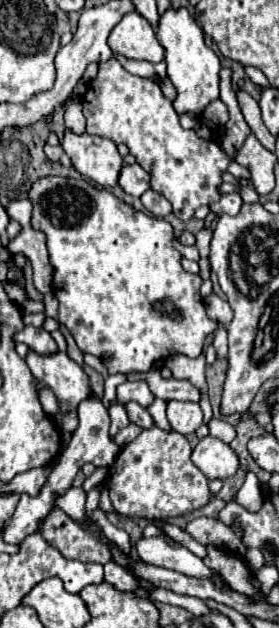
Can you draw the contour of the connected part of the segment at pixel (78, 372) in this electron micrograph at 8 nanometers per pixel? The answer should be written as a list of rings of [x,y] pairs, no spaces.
[[[28,352],[26,364],[32,372],[32,376],[48,386],[58,402],[60,402],[60,412],[62,412],[62,430],[64,432],[74,432],[78,426],[78,404],[86,398],[90,398],[90,380],[84,374],[84,370],[68,358],[64,352],[56,352],[52,356],[42,358],[42,368],[40,370],[40,356],[36,352]]]

